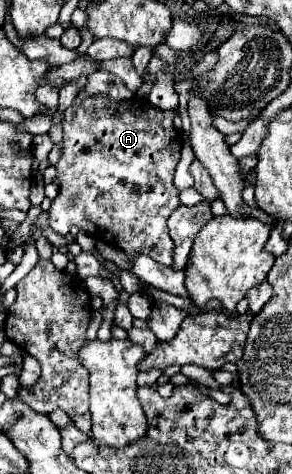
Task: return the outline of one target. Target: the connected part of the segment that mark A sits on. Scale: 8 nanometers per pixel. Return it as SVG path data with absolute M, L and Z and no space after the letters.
M89 96L87 100L75 100L65 110L63 118L63 152L57 162L59 194L49 208L49 224L59 234L69 234L69 228L77 224L83 232L119 246L125 254L143 252L159 264L171 266L173 240L167 230L167 218L181 204L179 190L173 186L175 166L181 156L181 134L173 126L173 110L165 112L155 108L143 98L125 102L111 102L107 96Z

